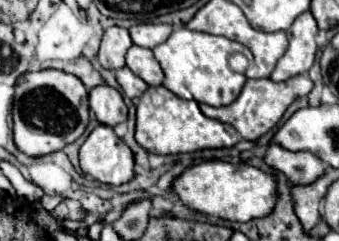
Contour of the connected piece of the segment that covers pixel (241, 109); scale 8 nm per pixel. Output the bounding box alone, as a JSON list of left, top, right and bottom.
[200,73,314,141]

